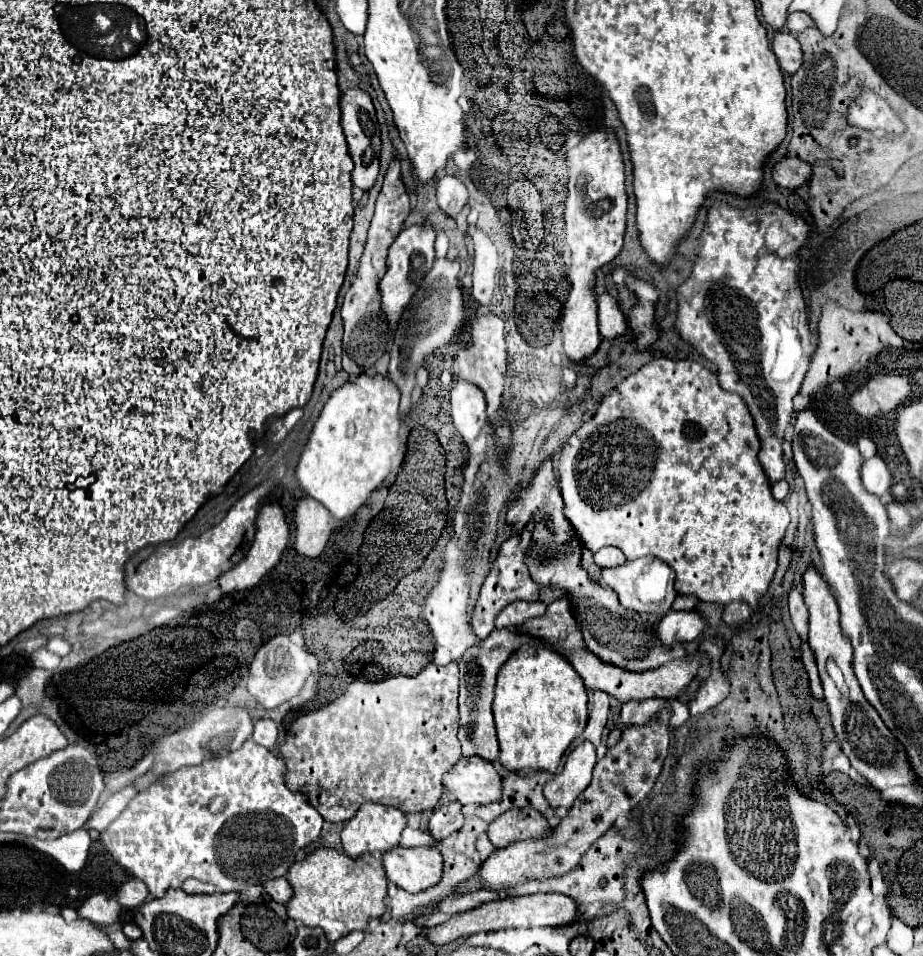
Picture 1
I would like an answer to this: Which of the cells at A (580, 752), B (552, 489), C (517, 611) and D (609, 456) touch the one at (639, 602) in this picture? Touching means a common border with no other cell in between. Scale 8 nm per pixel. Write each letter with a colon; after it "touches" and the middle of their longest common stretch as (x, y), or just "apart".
A: apart
B: touches (620, 602)
C: apart
D: touches (663, 562)

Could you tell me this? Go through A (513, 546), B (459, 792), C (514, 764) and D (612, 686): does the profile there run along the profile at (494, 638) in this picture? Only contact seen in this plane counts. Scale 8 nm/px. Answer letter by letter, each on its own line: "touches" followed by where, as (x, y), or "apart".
A: touches (487, 635)
B: touches (479, 757)
C: touches (494, 688)
D: touches (530, 636)

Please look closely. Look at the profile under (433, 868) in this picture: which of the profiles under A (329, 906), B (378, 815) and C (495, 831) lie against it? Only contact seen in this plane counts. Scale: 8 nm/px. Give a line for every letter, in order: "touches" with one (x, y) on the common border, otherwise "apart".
A: touches (384, 868)
B: touches (389, 849)
C: apart

